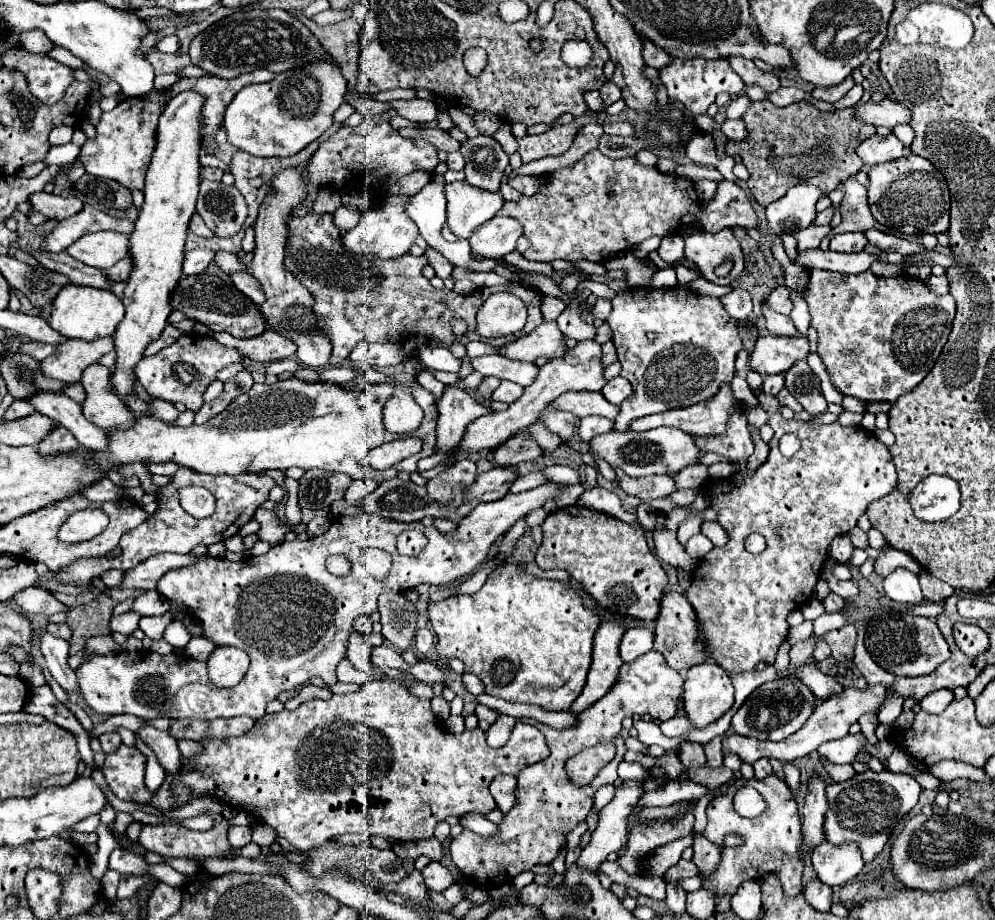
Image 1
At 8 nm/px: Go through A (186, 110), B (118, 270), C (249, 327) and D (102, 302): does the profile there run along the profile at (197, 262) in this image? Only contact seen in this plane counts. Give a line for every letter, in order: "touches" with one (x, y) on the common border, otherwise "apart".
A: touches (182, 264)
B: apart
C: touches (195, 275)
D: apart

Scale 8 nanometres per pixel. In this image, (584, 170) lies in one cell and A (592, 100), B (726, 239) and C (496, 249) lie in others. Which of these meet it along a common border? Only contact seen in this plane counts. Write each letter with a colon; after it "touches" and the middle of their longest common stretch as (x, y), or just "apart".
A: apart
B: touches (714, 232)
C: touches (513, 219)

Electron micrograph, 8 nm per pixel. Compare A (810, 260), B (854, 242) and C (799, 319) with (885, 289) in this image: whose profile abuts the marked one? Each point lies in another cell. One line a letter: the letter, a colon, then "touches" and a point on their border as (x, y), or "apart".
A: touches (838, 272)
B: apart
C: touches (808, 310)

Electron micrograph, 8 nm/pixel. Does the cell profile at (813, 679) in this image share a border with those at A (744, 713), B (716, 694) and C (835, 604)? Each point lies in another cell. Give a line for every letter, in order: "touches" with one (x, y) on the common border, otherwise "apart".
A: touches (806, 686)
B: apart
C: apart

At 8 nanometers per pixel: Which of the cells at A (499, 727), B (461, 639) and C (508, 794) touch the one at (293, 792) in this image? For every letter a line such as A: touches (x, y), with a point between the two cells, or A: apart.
A: touches (505, 742)
B: apart
C: touches (492, 781)

